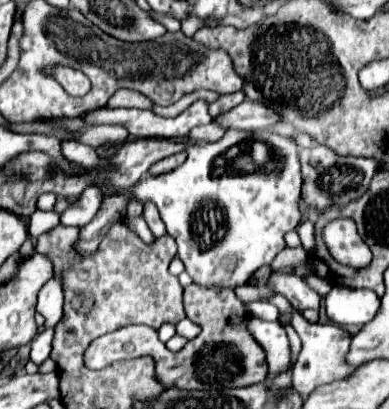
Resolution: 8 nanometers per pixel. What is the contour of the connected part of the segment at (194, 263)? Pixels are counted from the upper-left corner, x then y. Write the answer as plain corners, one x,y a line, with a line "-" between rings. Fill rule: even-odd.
228,129
220,141
192,145
186,149
188,159
176,167
174,171
162,175
148,175
138,181
132,189
124,193
106,197
94,215
94,219
80,229
76,241
76,255
80,259
90,257
102,237
108,233
110,225
120,223
126,217
128,203
132,199
156,203
160,215
166,223
166,231
174,237
178,245
178,257
182,259
186,271
198,285
224,285
236,287
248,283
248,279
262,267
270,265
274,257
286,249
284,235
300,225
300,161
298,161
298,145
292,137
282,137
272,131
238,131
-
244,139
258,139
272,147
272,151
280,157
278,169
274,173
246,173
246,175
220,175
218,177
218,157
224,155
226,149
234,147
-
210,203
218,205
222,211
222,223
218,227
208,225
208,215
204,215
204,207

